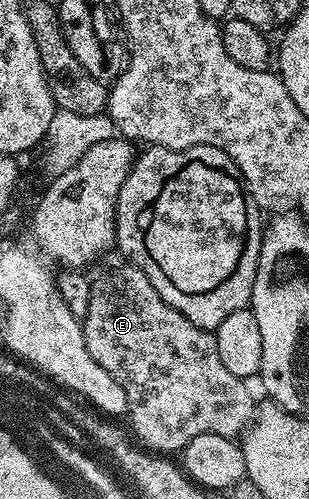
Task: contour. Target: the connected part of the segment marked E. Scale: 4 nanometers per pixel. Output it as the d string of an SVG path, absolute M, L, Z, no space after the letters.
M131 263L101 275L91 282L90 307L82 318L86 351L126 391L128 400L127 420L132 420L131 432L141 446L160 455L179 454L194 439L194 435L226 435L239 438L251 426L258 405L252 402L245 378L230 375L218 355L215 336L209 330L194 327L186 315L170 307L154 291L154 283L142 275Z

